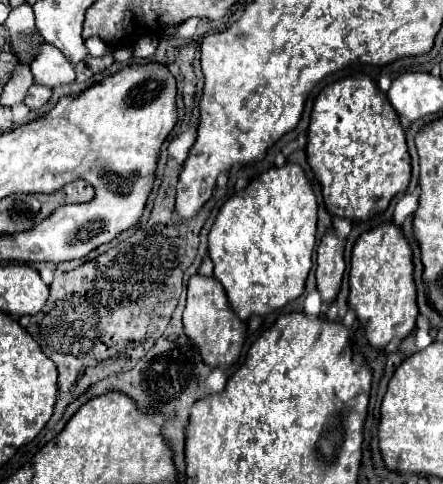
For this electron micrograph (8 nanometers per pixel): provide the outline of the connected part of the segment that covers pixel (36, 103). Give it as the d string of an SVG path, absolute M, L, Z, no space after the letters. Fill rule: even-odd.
M34 83L34 85L28 89L28 95L26 95L24 103L26 103L32 111L38 111L50 97L52 97L52 89L50 89L50 87L42 87L42 85L36 85L36 83Z

